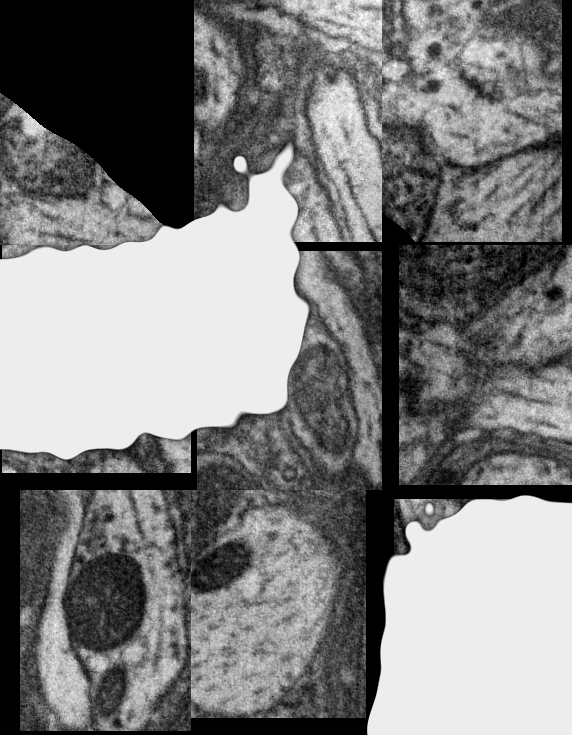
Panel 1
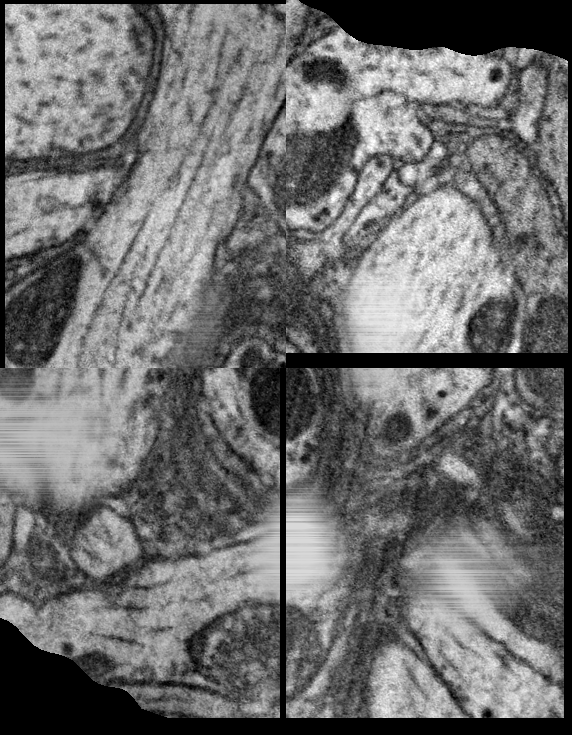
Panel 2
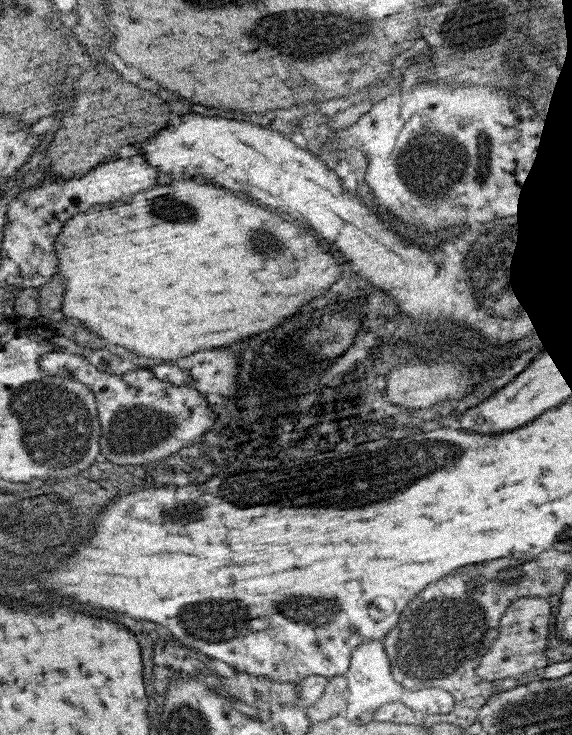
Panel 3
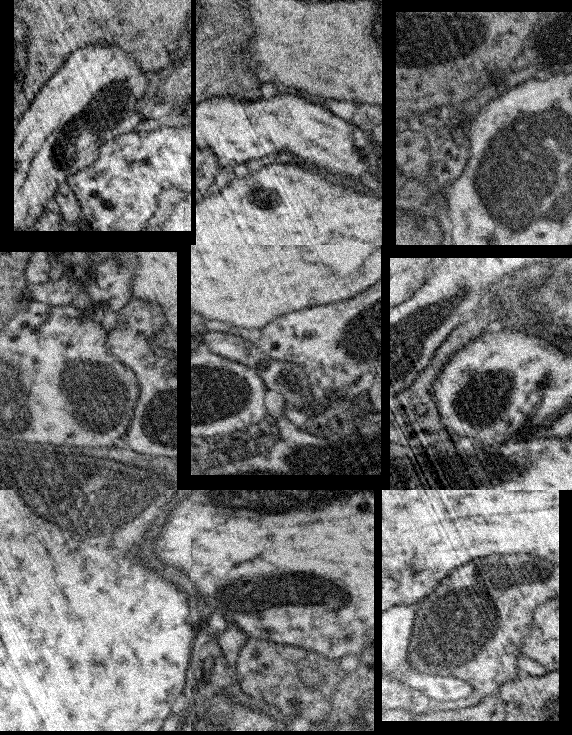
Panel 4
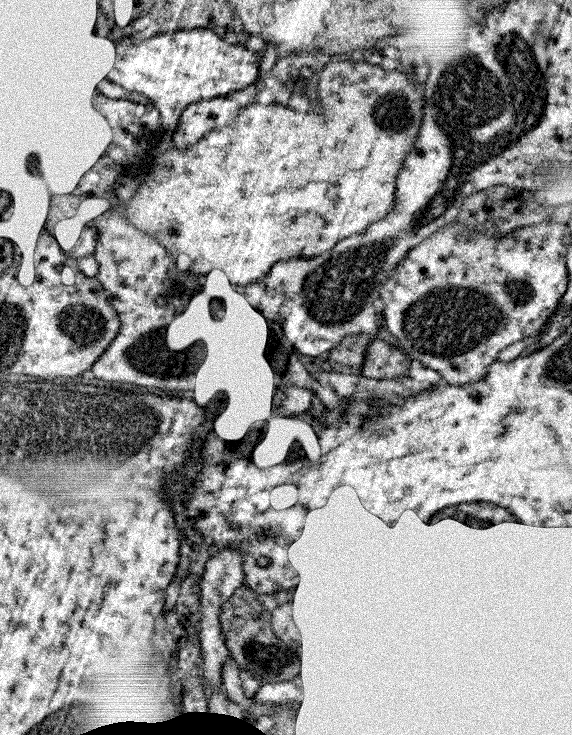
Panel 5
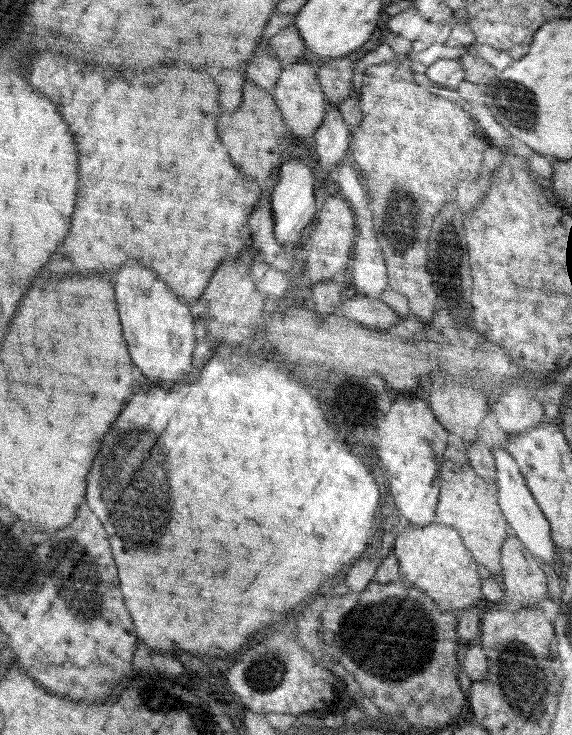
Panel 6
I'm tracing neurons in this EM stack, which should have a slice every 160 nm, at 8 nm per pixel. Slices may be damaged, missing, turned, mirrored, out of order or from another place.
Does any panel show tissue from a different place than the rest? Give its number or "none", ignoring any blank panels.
6

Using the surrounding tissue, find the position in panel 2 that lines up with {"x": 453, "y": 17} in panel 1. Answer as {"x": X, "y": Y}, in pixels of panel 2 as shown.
{"x": 385, "y": 173}

